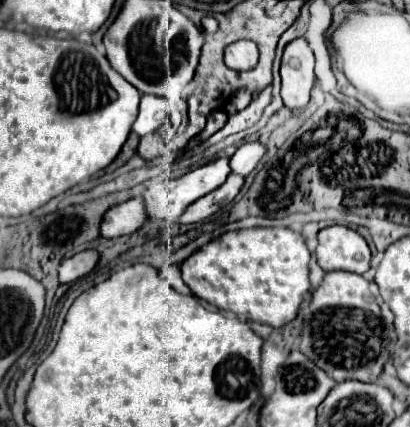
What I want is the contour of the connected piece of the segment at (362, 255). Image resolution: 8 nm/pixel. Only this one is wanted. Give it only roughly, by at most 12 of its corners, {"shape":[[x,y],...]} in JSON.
{"shape":[[348,226],[318,232],[316,262],[322,270],[364,274],[366,240]]}

